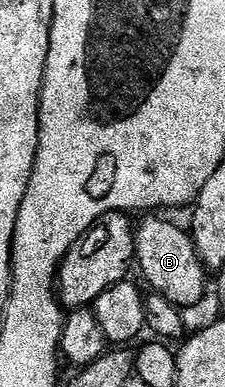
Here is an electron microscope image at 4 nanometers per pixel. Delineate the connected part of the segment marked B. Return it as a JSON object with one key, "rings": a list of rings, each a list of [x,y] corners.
{"rings":[[[147,216],[144,217],[147,219],[143,223],[138,223],[135,231],[134,261],[137,266],[139,262],[139,270],[154,293],[165,296],[165,300],[180,308],[195,306],[207,290],[208,271],[190,233],[184,227],[182,230],[181,227],[159,217],[163,216]]]}

